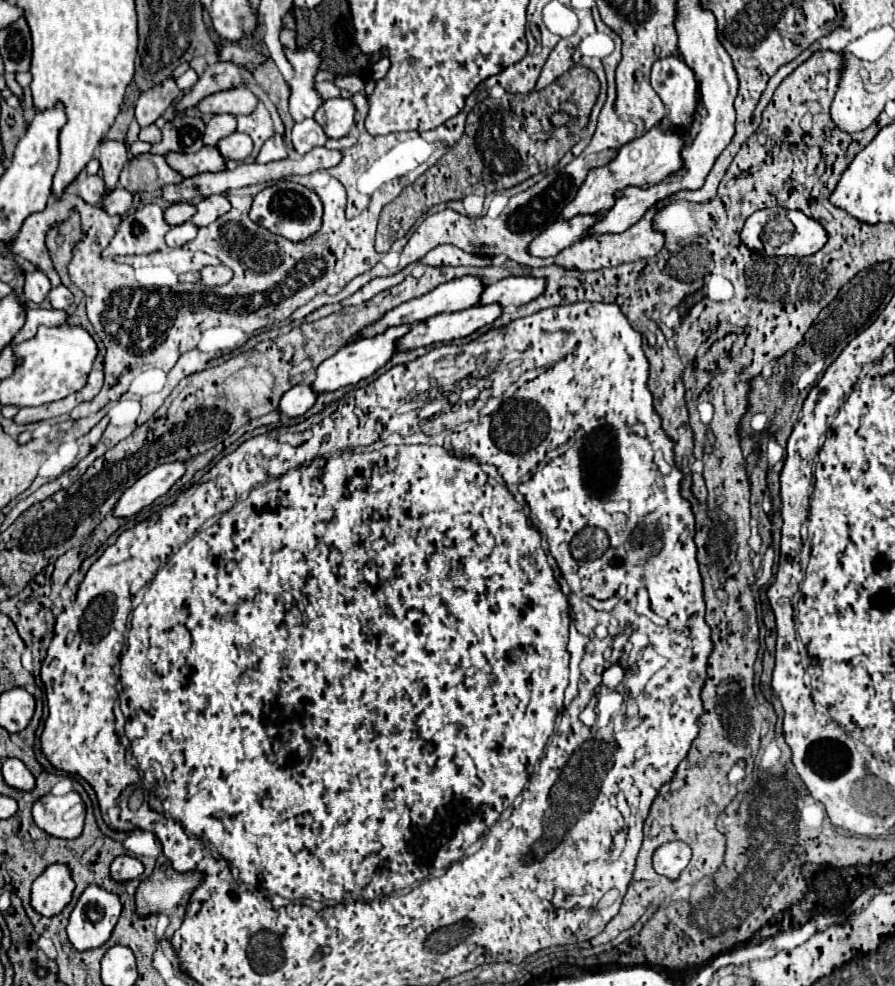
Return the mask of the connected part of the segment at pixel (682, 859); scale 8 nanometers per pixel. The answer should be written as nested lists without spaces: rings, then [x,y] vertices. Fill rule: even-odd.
[[[672,841],[662,845],[656,853],[654,853],[654,869],[668,877],[668,879],[678,879],[680,871],[688,865],[690,861],[690,847],[682,841]]]

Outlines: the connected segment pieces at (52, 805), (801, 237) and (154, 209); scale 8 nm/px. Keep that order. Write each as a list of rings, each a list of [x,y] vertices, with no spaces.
[[[52,793],[38,799],[32,807],[36,825],[58,839],[78,839],[84,827],[84,801],[78,793],[56,797]]]
[[[784,207],[760,209],[746,219],[740,235],[742,243],[752,251],[766,257],[806,257],[816,253],[826,243],[826,231],[802,211],[788,211]]]
[[[144,205],[142,209],[130,213],[118,227],[110,245],[102,251],[102,257],[116,255],[144,255],[160,251],[166,247],[164,235],[170,225],[162,219],[162,209],[158,205]]]

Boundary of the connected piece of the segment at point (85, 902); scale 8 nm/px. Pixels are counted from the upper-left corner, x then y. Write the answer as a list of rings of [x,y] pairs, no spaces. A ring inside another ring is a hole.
[[[90,885],[78,899],[70,923],[68,939],[78,951],[102,947],[120,917],[122,905],[118,895],[108,893],[96,885]]]

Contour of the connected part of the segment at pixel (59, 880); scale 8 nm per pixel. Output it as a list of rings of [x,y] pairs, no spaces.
[[[50,865],[32,885],[32,907],[44,915],[58,915],[72,899],[74,881],[66,865]]]

